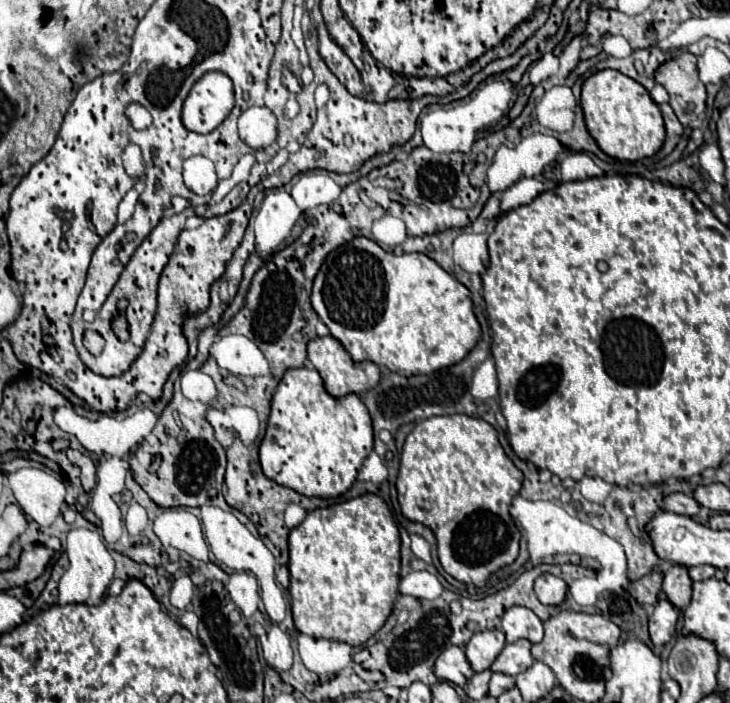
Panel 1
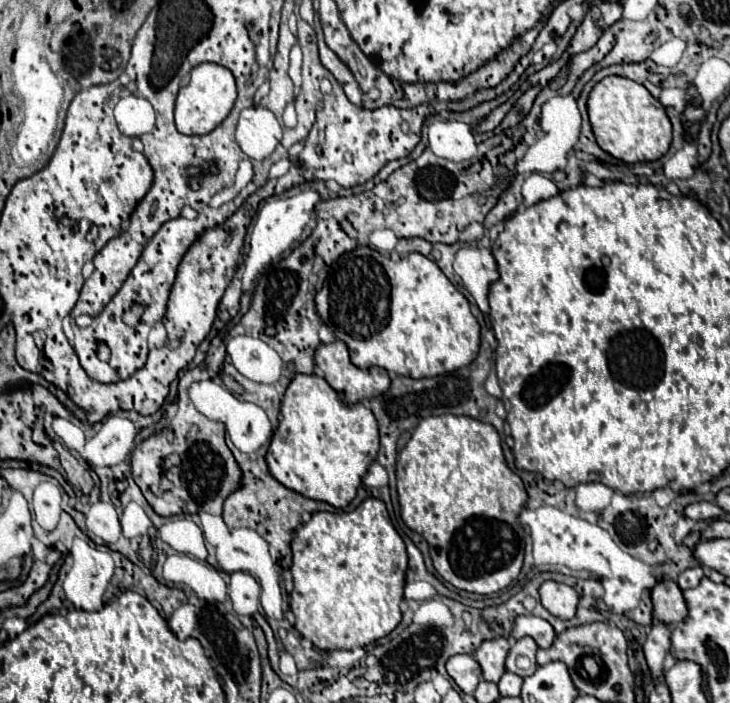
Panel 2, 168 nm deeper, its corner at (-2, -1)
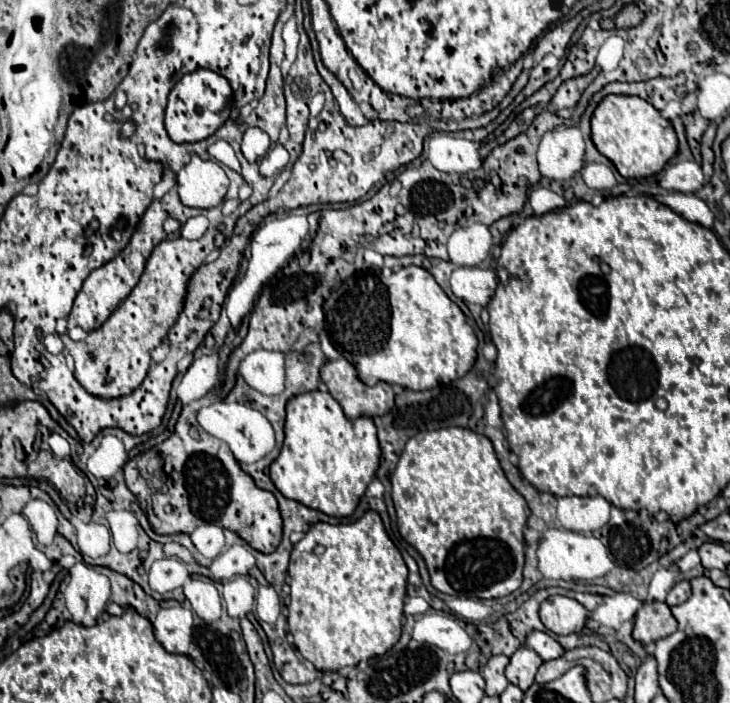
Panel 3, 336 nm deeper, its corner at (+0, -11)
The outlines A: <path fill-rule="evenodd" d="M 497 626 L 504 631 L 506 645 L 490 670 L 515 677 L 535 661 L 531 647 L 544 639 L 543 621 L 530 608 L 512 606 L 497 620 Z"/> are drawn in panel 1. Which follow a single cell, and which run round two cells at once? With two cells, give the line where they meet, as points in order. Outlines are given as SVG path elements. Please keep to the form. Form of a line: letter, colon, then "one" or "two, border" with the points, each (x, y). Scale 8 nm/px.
A: two, border (533, 642), (521, 637), (506, 643)

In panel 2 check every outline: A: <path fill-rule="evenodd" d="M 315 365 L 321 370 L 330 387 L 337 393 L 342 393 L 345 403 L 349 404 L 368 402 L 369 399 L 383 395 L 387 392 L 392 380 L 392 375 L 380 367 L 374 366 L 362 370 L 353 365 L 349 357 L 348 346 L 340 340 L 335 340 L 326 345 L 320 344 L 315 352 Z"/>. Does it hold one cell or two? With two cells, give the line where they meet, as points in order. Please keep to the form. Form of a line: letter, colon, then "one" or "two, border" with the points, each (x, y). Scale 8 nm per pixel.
A: one

